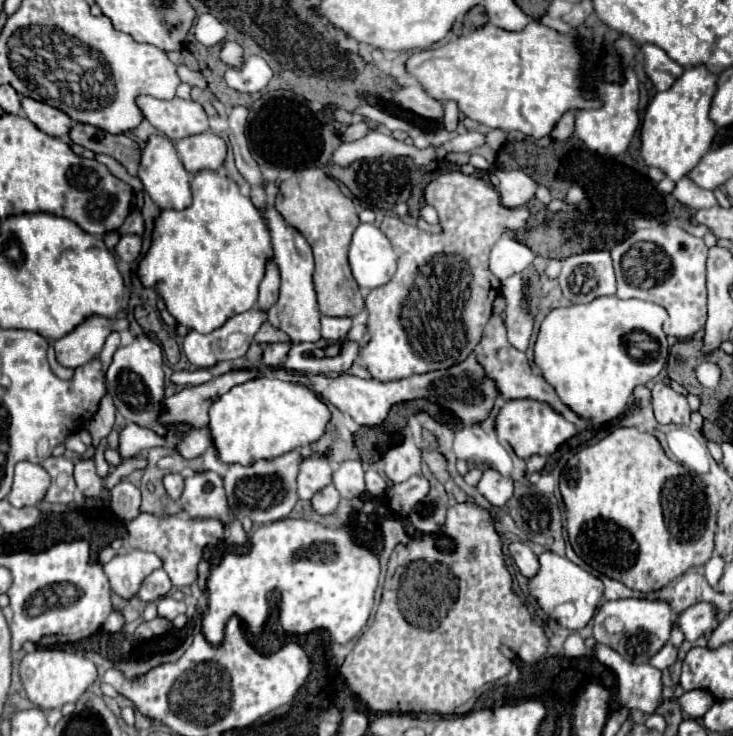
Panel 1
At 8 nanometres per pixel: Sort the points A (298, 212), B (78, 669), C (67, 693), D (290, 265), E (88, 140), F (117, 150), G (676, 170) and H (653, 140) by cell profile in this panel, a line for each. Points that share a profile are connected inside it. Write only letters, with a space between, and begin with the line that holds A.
A
B C
D
E F
G H

